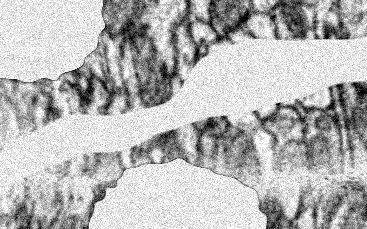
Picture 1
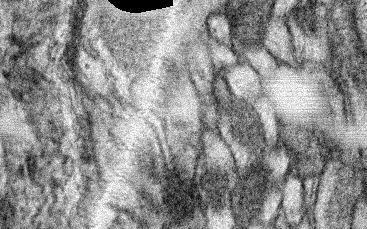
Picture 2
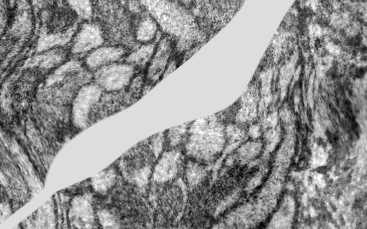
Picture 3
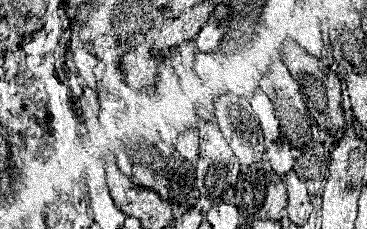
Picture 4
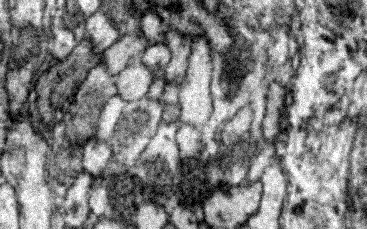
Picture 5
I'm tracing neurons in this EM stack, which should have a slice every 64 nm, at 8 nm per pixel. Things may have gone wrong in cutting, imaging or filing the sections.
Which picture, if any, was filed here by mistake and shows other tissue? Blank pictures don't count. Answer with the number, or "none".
none

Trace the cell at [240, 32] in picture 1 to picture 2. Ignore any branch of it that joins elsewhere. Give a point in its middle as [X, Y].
[266, 66]

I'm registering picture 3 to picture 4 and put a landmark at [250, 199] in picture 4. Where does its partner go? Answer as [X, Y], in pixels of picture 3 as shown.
[139, 220]

